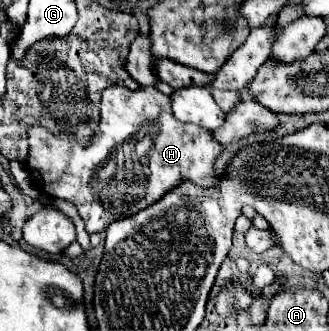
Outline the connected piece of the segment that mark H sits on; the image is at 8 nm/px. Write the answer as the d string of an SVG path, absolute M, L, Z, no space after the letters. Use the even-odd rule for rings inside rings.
M112 85L102 91L100 125L86 145L58 139L44 127L32 125L28 129L26 167L38 191L52 199L74 203L86 223L86 231L100 233L112 221L146 209L182 179L190 179L202 187L216 185L212 165L220 151L222 145L208 131L194 123L180 123L172 115L170 99L164 93L154 87L132 91L124 85ZM122 147L138 147L138 161L136 153L130 155L130 149ZM110 173L112 183L116 183L118 173L118 191L106 187Z

